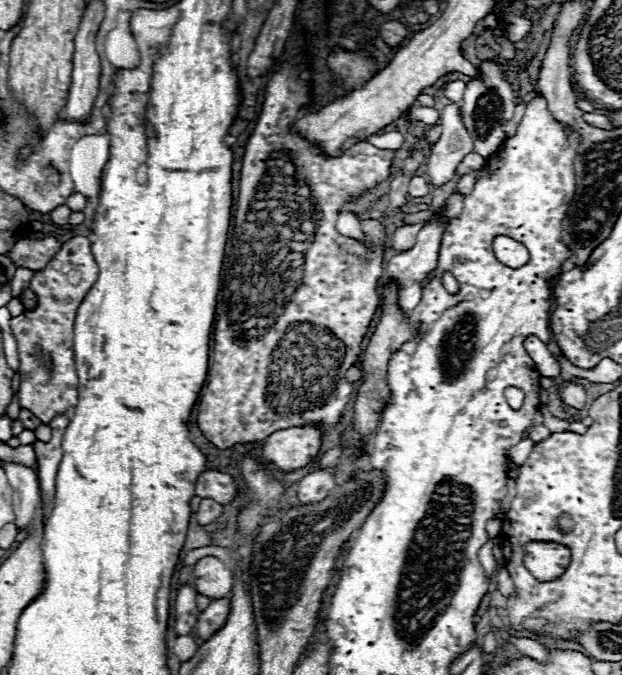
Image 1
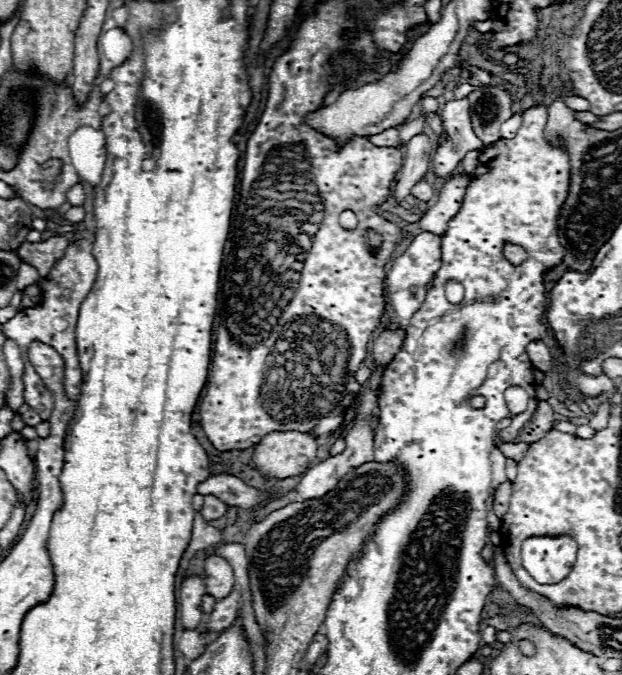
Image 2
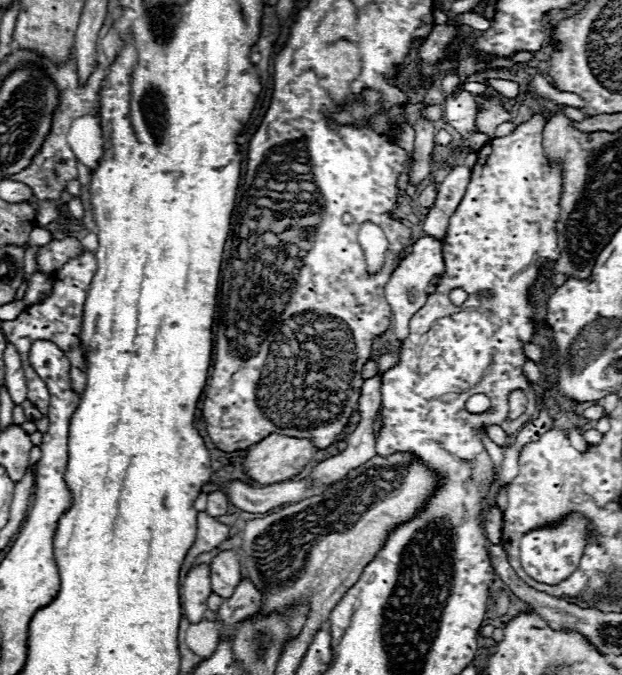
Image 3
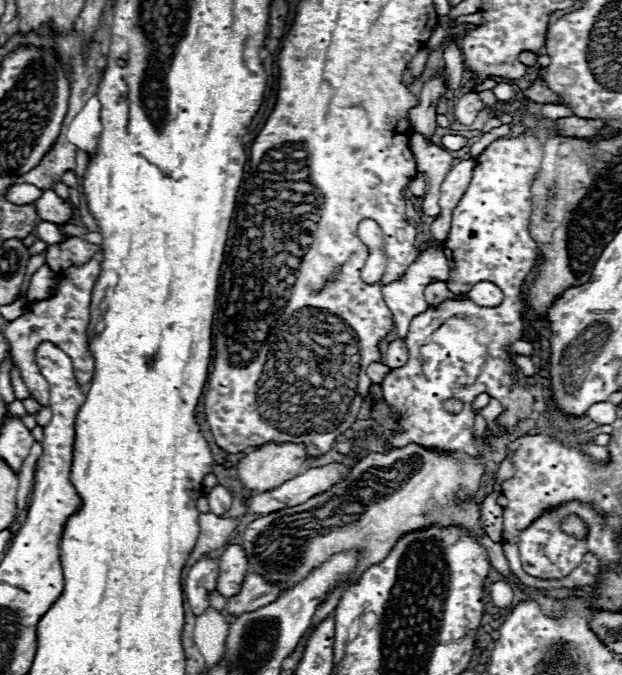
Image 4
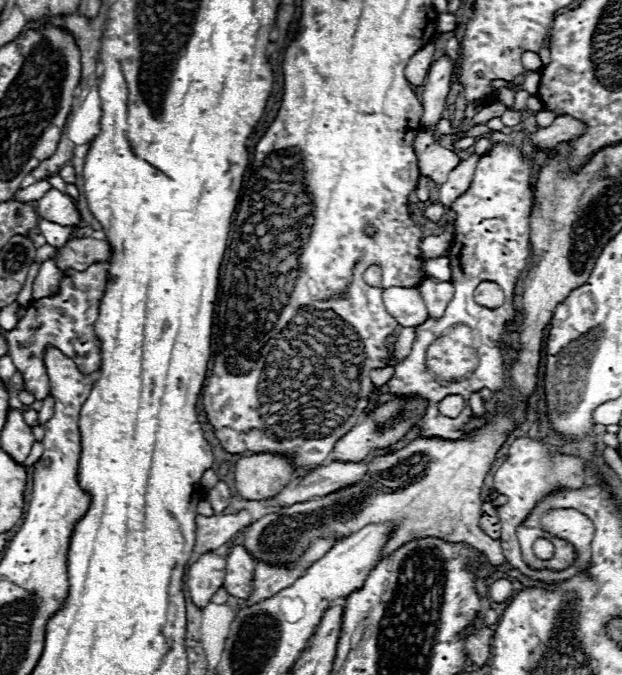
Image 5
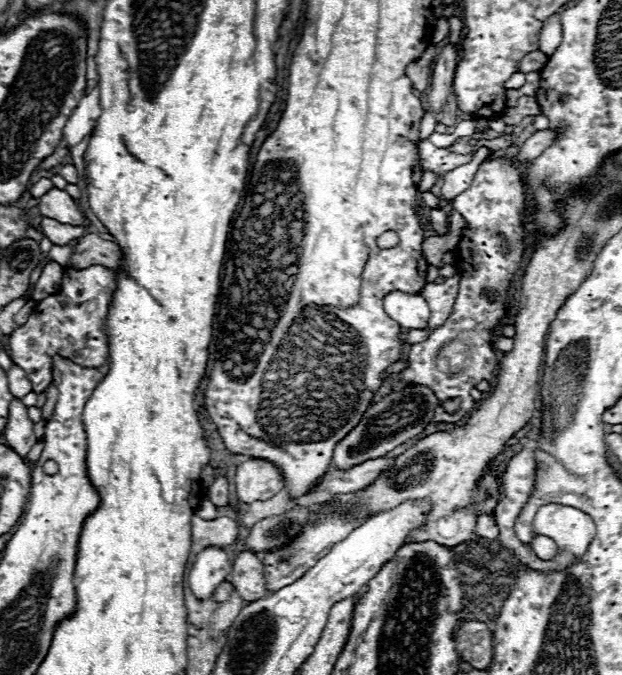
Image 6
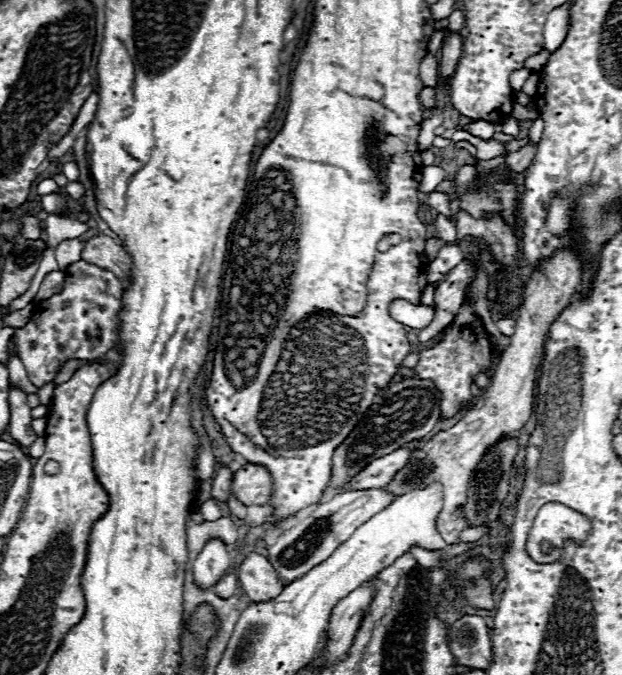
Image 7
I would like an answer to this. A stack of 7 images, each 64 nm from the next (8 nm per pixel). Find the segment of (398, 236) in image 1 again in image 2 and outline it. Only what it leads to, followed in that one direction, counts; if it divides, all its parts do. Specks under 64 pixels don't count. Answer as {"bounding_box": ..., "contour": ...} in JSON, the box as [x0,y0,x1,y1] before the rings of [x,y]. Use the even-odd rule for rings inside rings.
{"bounding_box":[420,172,470,236],"contour":[[[462,172],[456,176],[450,176],[442,190],[440,196],[436,200],[436,204],[422,216],[420,220],[420,228],[422,230],[430,230],[434,234],[442,236],[446,229],[448,221],[453,218],[460,209],[460,204],[463,202],[464,192],[468,186],[470,174]]]}

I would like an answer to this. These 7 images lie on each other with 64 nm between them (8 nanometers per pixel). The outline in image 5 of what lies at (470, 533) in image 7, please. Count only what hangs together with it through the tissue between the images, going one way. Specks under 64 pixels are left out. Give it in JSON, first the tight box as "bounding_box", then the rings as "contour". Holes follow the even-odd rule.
{"bounding_box":[480,504,500,540],"contour":[[[490,504],[482,506],[482,516],[480,516],[480,528],[484,530],[484,534],[488,534],[490,538],[498,540],[500,538],[500,522],[496,516],[496,508]]]}

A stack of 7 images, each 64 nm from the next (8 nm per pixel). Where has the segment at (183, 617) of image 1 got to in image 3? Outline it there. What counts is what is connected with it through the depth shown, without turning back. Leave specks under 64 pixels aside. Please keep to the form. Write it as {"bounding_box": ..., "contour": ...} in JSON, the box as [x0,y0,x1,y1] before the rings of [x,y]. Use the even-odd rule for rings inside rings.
{"bounding_box":[182,564,210,624],"contour":[[[210,564],[194,566],[182,582],[182,612],[192,624],[206,616],[206,600],[210,594]]]}

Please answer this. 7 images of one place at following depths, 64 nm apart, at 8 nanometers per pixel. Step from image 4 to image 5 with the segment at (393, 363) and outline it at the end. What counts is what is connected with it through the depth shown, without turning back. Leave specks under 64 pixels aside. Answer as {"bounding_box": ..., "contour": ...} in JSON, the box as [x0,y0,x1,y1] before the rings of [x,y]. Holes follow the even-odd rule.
{"bounding_box":[392,328,416,362],"contour":[[[398,328],[396,336],[398,338],[396,338],[394,346],[392,346],[392,354],[394,354],[396,362],[402,362],[410,354],[410,348],[412,348],[412,344],[416,340],[416,332],[410,330],[410,328],[402,328],[402,330]]]}

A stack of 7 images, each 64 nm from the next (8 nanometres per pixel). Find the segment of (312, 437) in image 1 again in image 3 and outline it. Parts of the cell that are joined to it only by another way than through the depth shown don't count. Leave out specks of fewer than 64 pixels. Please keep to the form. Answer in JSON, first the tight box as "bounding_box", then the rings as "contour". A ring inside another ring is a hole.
{"bounding_box":[244,434,314,486],"contour":[[[270,434],[268,438],[264,438],[262,442],[254,444],[244,462],[244,474],[254,480],[258,486],[270,486],[270,484],[278,484],[284,480],[290,480],[294,476],[298,476],[302,472],[302,468],[312,460],[314,456],[314,444],[306,438],[290,438],[290,436],[278,436],[278,434]]]}

